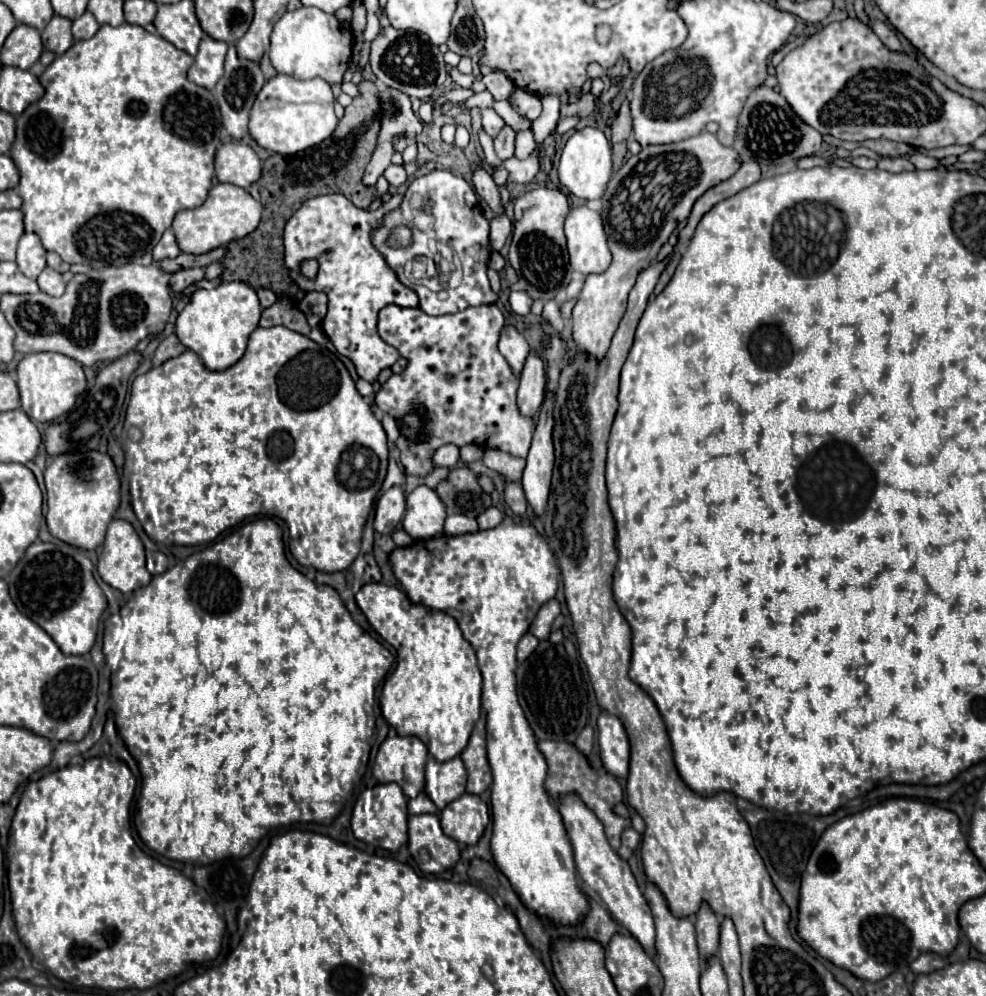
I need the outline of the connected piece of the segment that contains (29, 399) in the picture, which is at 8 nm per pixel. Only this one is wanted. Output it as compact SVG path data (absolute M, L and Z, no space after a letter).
M30 353L16 369L16 383L20 389L22 409L34 423L50 423L74 407L78 395L86 389L82 365L62 353Z

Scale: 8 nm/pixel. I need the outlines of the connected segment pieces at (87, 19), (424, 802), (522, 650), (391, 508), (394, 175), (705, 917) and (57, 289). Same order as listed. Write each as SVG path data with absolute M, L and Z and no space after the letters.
M86 11L82 17L78 17L76 21L72 21L72 35L76 41L80 39L90 39L96 31L98 31L98 21L92 17L90 11Z
M420 793L416 799L410 799L408 801L408 811L412 815L418 815L418 813L436 813L436 805L432 805L430 797L426 793Z
M526 633L518 643L518 661L520 663L526 661L532 655L532 651L536 649L536 645L538 645L538 639L532 633Z
M402 487L388 489L376 503L374 529L378 533L390 535L396 529L398 521L402 519L402 515L404 515L404 505L406 505L406 499L404 499Z
M392 163L392 165L384 171L384 177L386 177L388 183L394 185L394 187L400 187L402 183L406 183L406 171L404 171L402 165L394 165L394 163Z
M702 905L696 915L696 939L698 939L698 949L702 955L702 961L708 961L718 953L720 919L708 909L708 905Z
M46 267L46 269L38 275L38 285L40 285L40 289L42 289L44 293L48 293L48 295L52 295L52 297L60 297L60 295L64 293L64 287L66 287L62 275L60 275L58 271L50 269L50 267Z

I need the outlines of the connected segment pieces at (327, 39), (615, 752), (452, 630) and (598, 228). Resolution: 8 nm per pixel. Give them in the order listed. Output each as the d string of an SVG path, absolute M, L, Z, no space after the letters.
M300 7L296 11L286 11L278 19L270 41L270 61L278 73L296 79L320 77L330 85L338 85L348 69L354 37L350 27L340 23L334 15L328 15L316 7Z
M610 713L600 715L598 745L604 769L618 779L626 779L630 769L630 741L624 731L624 725L616 715Z
M368 583L356 593L356 603L366 619L370 621L372 629L388 641L396 653L398 663L394 673L383 683L380 695L380 707L384 719L396 729L398 735L414 735L424 741L430 755L436 761L450 761L464 751L468 745L468 737L480 717L480 689L482 689L482 675L478 669L478 659L474 647L464 639L458 623L454 617L432 611L424 605L412 603L404 591L396 587L388 587L382 583Z
M574 207L570 211L570 215L566 217L566 225L564 225L566 237L568 237L568 253L572 257L572 269L586 275L592 273L604 273L608 269L608 265L612 263L612 253L608 249L606 243L606 233L604 233L604 225L598 213L594 213L588 207Z

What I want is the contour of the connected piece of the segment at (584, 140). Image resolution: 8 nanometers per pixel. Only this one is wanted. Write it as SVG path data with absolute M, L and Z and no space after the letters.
M584 127L576 131L564 145L560 163L558 163L558 179L560 183L580 199L600 199L606 191L606 185L612 177L612 149L604 133L596 127Z

